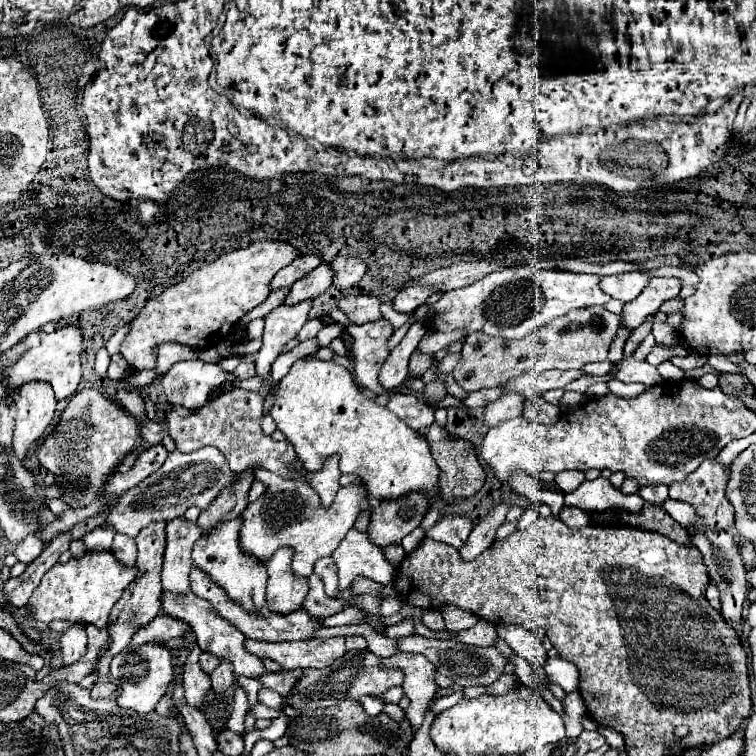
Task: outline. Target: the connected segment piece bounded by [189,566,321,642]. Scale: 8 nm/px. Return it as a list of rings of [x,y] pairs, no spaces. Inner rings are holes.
[[[191,568],[191,574],[189,574],[189,580],[191,580],[191,592],[197,594],[199,598],[205,598],[213,604],[213,608],[223,616],[227,618],[231,624],[235,624],[247,638],[251,640],[261,640],[261,642],[285,642],[285,640],[309,640],[313,638],[313,634],[321,628],[321,622],[317,616],[311,616],[307,610],[297,610],[297,612],[291,612],[287,616],[281,616],[281,614],[275,614],[275,612],[269,612],[267,606],[263,606],[261,614],[259,616],[253,616],[249,612],[245,612],[241,606],[237,606],[235,602],[231,602],[225,594],[225,590],[221,590],[203,570],[199,568]]]

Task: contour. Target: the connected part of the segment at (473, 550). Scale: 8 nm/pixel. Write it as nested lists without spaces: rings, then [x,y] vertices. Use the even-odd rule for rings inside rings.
[[[507,504],[495,506],[495,508],[471,530],[465,546],[459,548],[459,554],[461,554],[463,560],[475,560],[475,556],[479,556],[483,550],[487,550],[487,548],[493,544],[495,532],[497,532],[497,528],[505,522],[507,510],[509,510]]]

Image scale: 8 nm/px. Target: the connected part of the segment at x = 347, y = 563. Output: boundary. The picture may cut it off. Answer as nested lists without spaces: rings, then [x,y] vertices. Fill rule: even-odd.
[[[351,528],[333,552],[333,560],[339,568],[339,588],[345,590],[355,576],[367,576],[381,584],[391,584],[397,576],[395,566],[385,558],[367,534]]]

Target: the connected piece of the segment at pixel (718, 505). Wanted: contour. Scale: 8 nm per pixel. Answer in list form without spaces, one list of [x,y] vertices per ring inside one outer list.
[[[715,458],[713,460],[705,460],[695,472],[691,472],[691,476],[687,476],[681,482],[671,484],[669,486],[669,496],[673,500],[683,500],[683,502],[691,504],[695,508],[695,514],[701,516],[707,522],[709,528],[725,530],[725,528],[729,528],[733,524],[733,506],[725,498],[727,476],[729,476],[729,466],[719,464]]]

